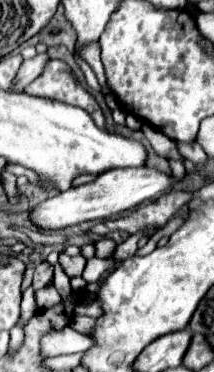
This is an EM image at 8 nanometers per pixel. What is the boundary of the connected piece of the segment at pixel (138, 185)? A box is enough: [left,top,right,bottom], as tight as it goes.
[32,166,174,230]

